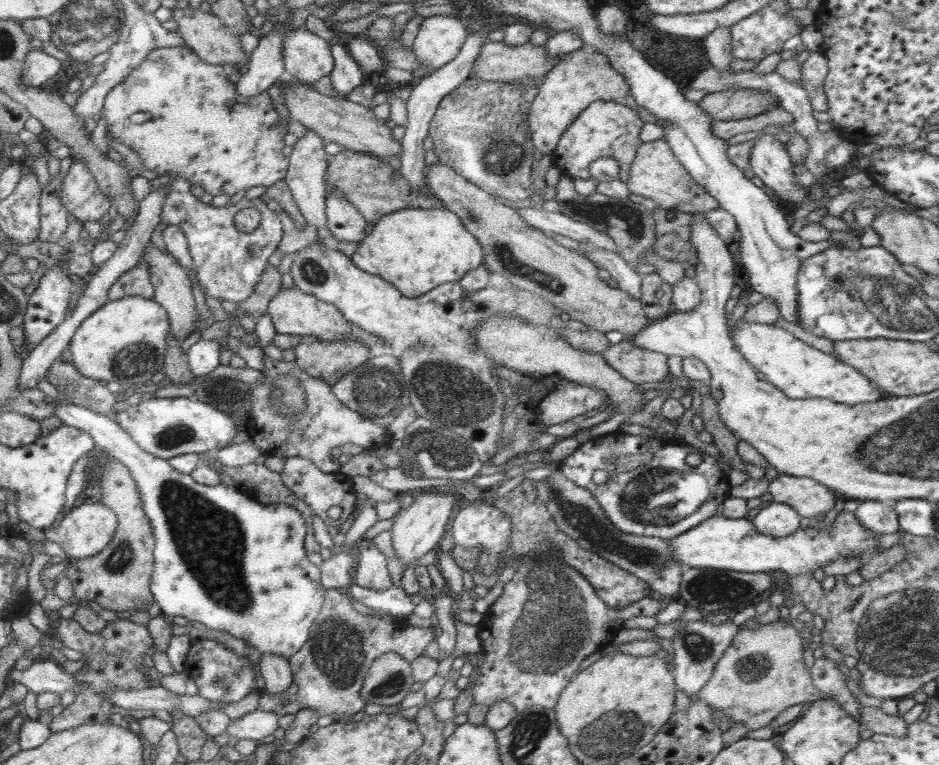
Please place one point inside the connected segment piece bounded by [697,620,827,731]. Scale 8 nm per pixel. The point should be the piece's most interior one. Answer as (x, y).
(762, 672)

